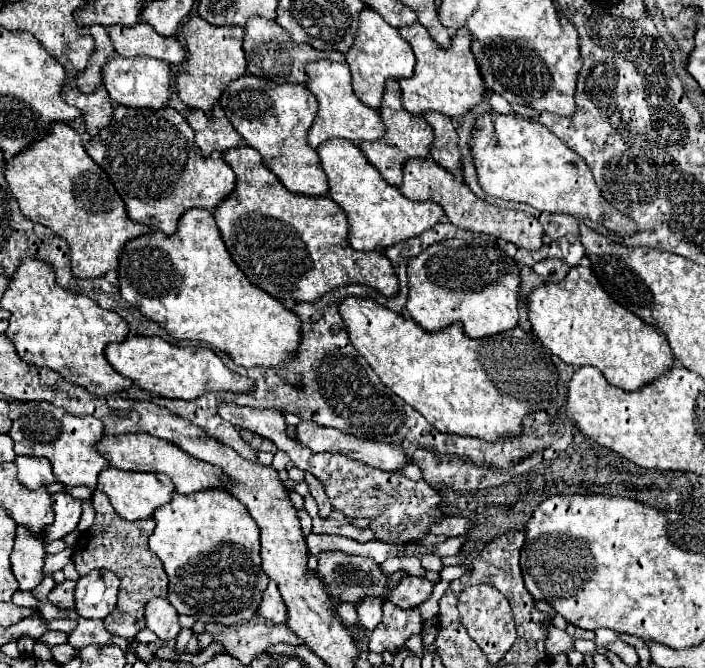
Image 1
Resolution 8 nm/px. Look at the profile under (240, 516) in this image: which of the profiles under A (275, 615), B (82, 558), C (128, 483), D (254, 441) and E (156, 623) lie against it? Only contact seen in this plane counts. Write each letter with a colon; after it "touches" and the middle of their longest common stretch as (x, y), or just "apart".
A: touches (262, 596)
B: touches (158, 556)
C: touches (164, 504)
D: apart
E: touches (173, 605)

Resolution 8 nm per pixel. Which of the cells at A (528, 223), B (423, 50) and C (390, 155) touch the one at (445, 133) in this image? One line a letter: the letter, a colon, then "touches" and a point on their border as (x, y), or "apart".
A: touches (443, 167)
B: touches (438, 112)
C: touches (431, 133)

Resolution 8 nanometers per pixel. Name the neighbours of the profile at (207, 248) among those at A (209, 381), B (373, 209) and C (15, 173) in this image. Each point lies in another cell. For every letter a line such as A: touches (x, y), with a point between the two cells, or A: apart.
A: touches (208, 346)
B: apart
C: touches (128, 241)

